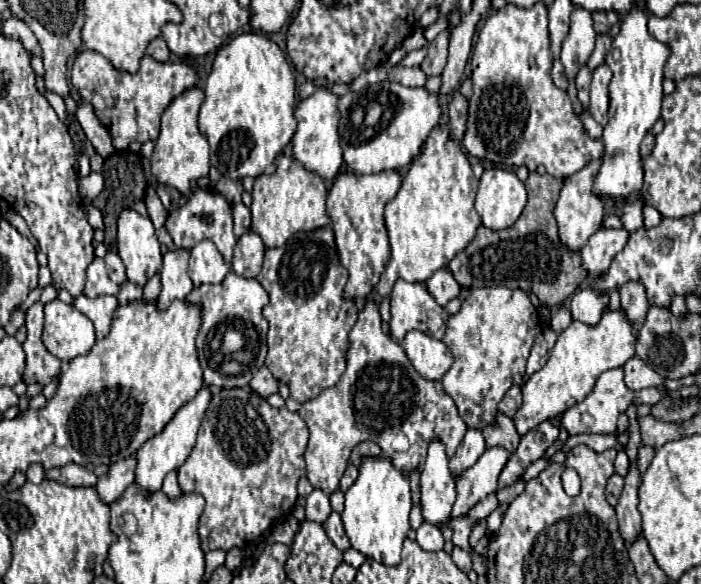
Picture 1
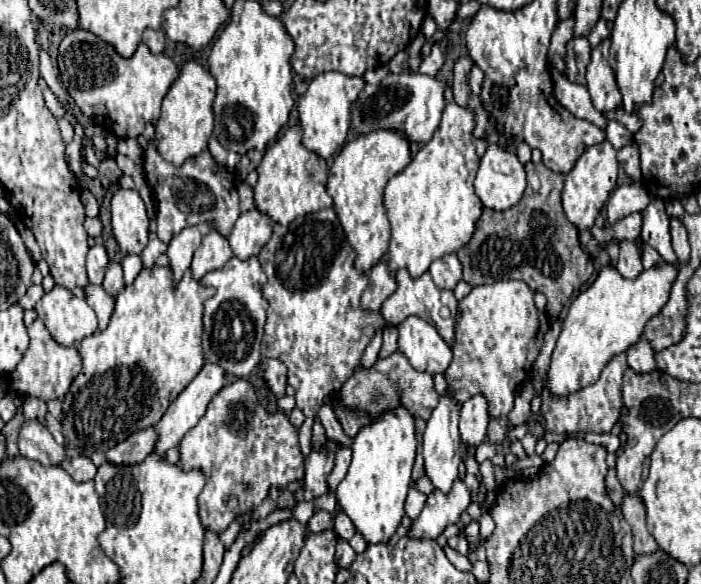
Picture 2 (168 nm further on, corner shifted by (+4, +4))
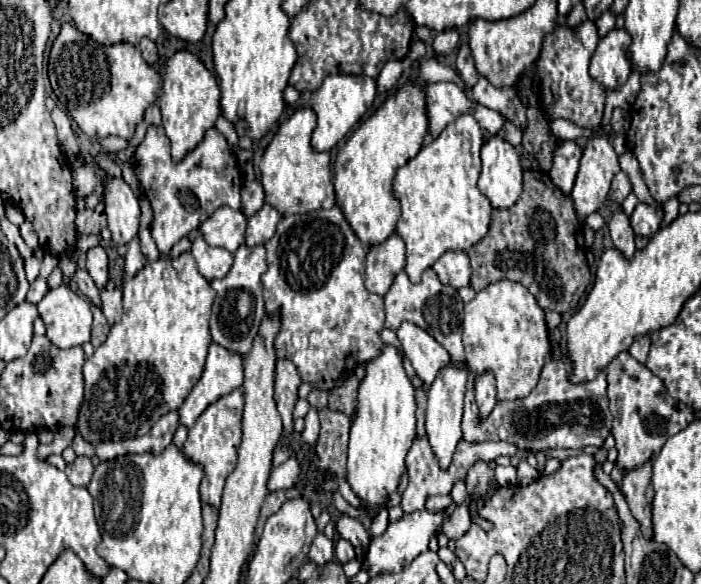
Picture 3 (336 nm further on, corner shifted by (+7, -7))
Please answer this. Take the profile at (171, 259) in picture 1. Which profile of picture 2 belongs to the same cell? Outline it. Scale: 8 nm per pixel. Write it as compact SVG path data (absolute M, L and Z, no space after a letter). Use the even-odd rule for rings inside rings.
M204 221L204 223L198 223L198 225L184 227L184 229L170 241L170 245L168 245L168 257L170 257L170 267L172 267L172 271L174 271L176 283L180 281L182 273L190 267L192 255L194 255L196 247L200 245L202 235L208 235L212 229L214 229L214 223L212 223L212 221Z

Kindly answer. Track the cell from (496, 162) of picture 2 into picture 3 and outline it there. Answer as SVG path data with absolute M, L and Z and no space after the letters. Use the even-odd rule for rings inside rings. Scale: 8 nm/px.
M491 136L481 148L483 170L479 190L489 198L493 208L511 208L521 198L521 164L519 152L499 136Z

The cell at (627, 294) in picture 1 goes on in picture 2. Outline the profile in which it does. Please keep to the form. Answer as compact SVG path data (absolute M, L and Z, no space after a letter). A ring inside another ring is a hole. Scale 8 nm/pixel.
M620 241L620 257L616 269L624 277L636 277L636 273L640 273L642 261L640 261L640 251L636 241Z

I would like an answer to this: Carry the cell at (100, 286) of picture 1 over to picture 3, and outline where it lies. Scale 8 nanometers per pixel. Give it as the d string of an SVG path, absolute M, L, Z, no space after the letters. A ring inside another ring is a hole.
M103 246L91 248L87 252L87 272L97 284L97 288L103 288L107 284L107 254Z

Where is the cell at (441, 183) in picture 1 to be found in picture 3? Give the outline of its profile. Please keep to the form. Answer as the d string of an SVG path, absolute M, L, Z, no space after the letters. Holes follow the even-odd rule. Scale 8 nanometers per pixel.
M473 114L457 116L455 122L447 124L447 128L441 132L439 138L429 142L419 150L419 154L409 160L405 166L401 166L393 180L393 196L401 204L401 218L397 222L395 232L403 238L407 248L407 264L405 272L413 284L421 280L421 274L431 268L447 250L455 252L467 252L473 244L477 244L489 230L491 220L491 204L489 200L479 192L477 180L481 172L481 152L483 140L481 140L481 128Z

